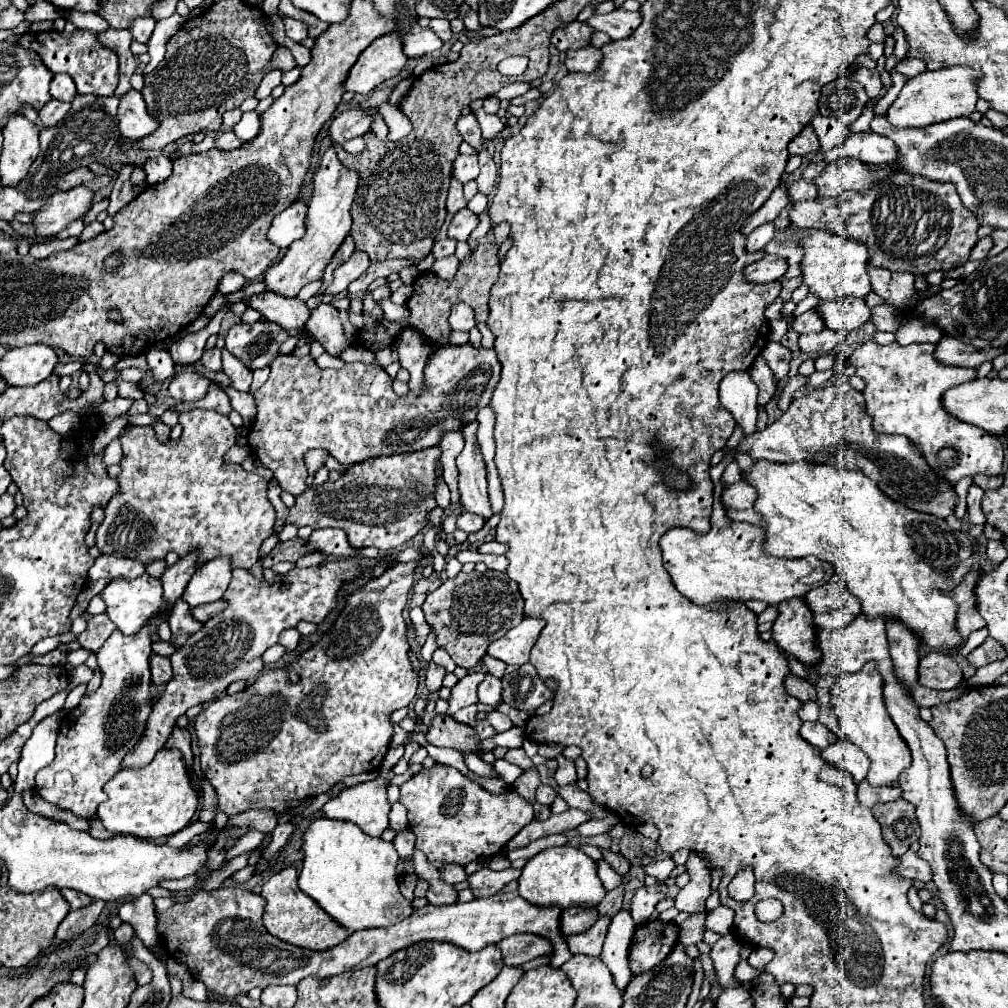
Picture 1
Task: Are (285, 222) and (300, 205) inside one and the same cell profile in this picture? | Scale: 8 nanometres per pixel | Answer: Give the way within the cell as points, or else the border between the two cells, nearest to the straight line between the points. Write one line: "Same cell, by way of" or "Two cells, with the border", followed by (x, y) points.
Same cell, by way of (286, 217)

